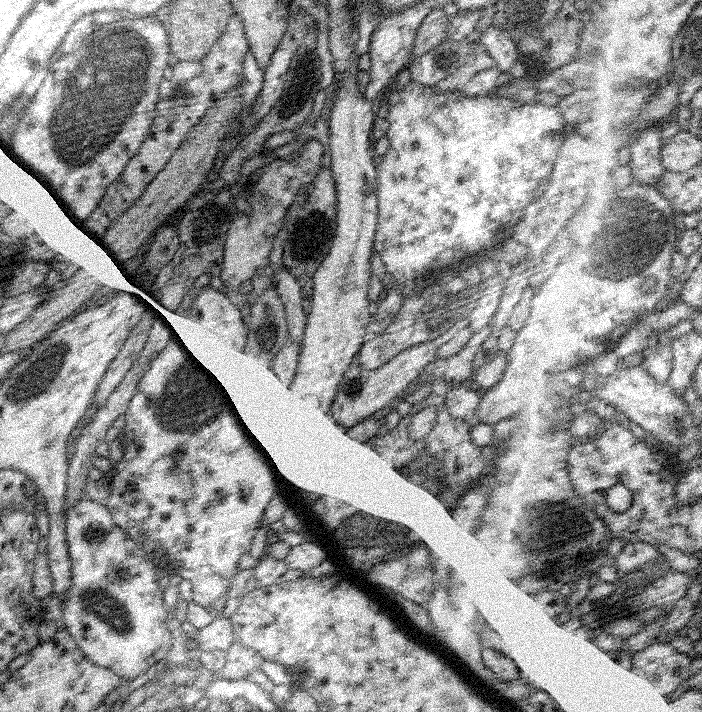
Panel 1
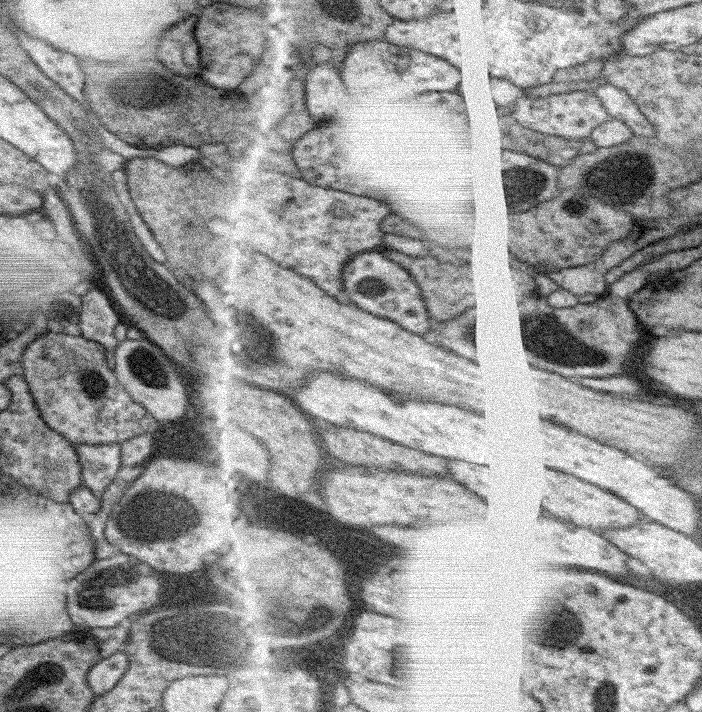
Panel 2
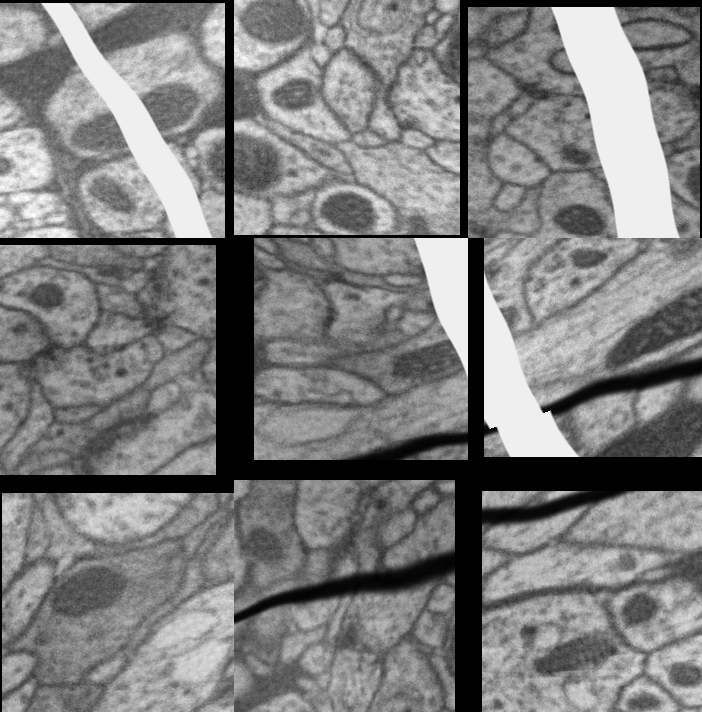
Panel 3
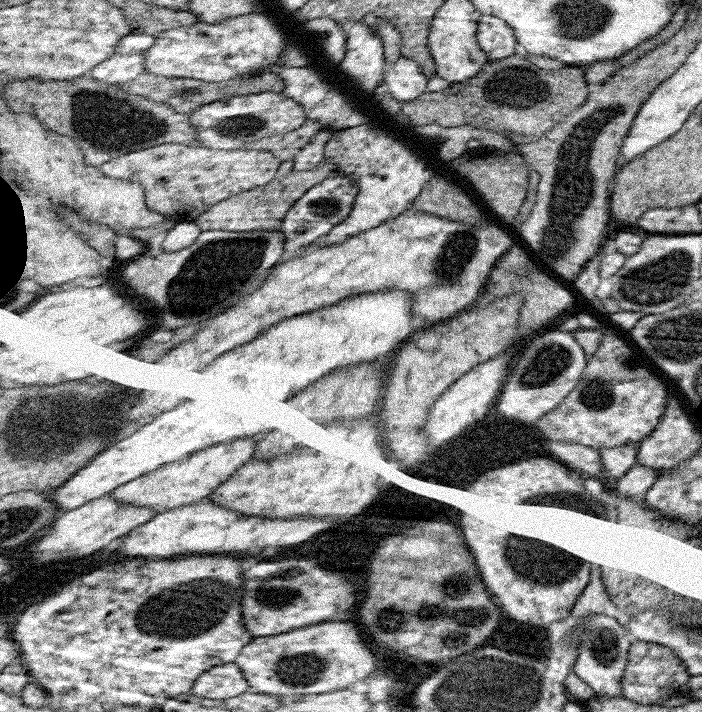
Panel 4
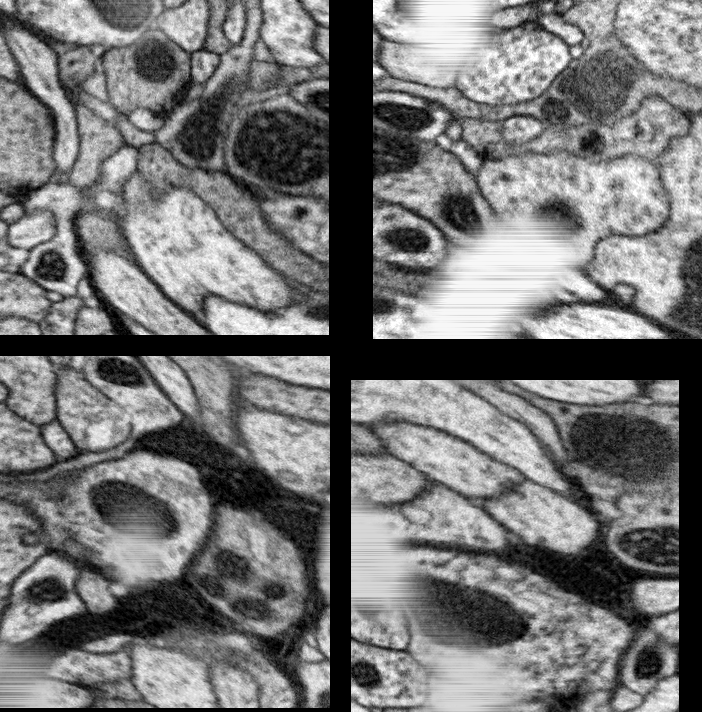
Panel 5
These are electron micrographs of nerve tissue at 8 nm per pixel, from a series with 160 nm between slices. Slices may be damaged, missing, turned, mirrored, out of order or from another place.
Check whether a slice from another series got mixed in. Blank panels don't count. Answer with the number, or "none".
1

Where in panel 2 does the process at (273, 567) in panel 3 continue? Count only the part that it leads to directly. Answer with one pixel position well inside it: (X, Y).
(175, 203)

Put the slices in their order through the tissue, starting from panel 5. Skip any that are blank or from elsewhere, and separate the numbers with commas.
5, 4, 2, 3

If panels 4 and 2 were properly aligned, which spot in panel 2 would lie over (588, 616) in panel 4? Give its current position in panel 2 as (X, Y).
(101, 570)

